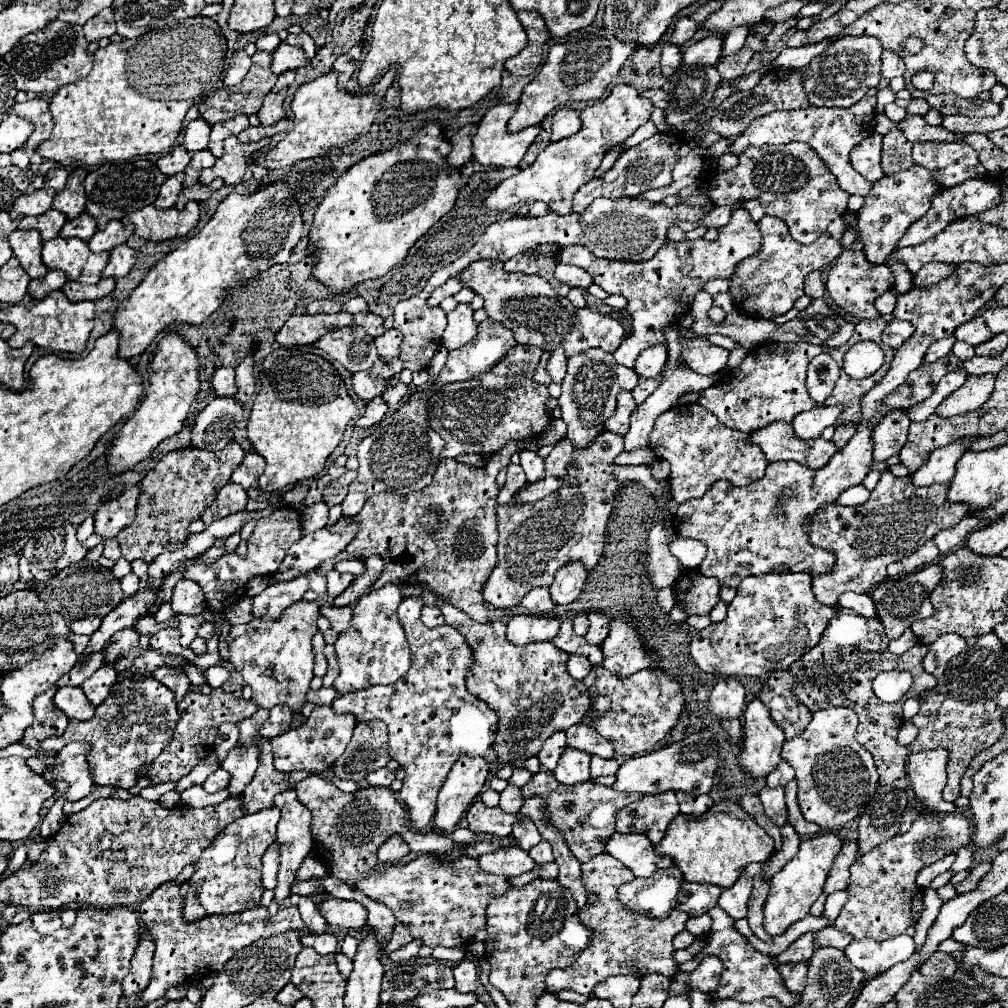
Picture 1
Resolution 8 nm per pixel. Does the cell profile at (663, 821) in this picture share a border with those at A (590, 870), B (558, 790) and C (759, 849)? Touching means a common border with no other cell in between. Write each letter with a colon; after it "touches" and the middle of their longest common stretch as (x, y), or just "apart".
A: apart
B: touches (620, 809)
C: touches (666, 829)

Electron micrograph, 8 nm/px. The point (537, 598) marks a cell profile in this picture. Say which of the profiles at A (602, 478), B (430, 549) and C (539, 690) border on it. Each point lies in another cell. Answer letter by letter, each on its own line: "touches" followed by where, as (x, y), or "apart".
A: touches (530, 590)
B: apart
C: apart

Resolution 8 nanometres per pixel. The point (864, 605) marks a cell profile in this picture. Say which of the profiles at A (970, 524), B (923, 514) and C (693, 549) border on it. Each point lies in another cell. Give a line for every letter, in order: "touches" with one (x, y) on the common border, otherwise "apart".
A: apart
B: touches (849, 591)
C: apart

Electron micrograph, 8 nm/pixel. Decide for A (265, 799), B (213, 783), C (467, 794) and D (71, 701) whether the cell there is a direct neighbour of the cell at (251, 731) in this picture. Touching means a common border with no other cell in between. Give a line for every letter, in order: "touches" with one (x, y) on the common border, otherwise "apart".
A: touches (257, 767)
B: touches (228, 773)
C: apart
D: apart

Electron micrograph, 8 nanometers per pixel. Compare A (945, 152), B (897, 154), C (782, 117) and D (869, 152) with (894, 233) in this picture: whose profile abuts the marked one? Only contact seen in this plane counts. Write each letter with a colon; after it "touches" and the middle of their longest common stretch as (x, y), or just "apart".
A: touches (928, 171)
B: touches (900, 171)
C: touches (869, 191)
D: touches (878, 179)

